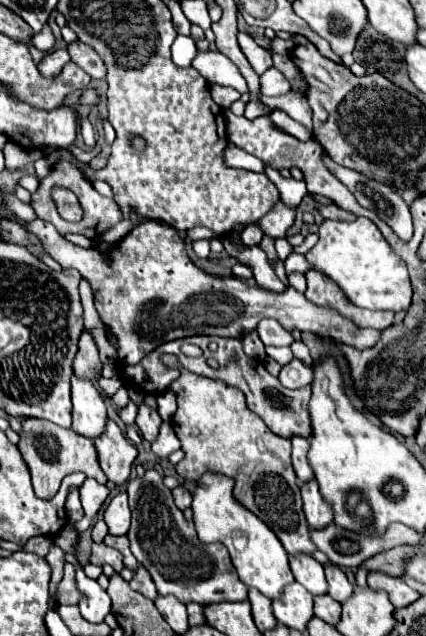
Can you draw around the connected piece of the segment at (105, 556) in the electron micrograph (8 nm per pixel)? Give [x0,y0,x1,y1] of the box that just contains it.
[91,542,123,572]

